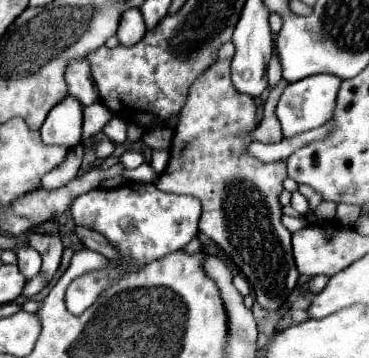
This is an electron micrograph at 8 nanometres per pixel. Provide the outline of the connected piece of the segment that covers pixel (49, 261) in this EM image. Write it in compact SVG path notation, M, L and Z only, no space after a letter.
M29 233L29 245L33 249L37 249L43 257L43 265L41 265L41 273L37 273L37 277L29 279L23 287L23 297L33 297L35 293L39 293L55 275L59 263L61 263L61 253L63 253L63 243L59 235L41 235L41 233Z

